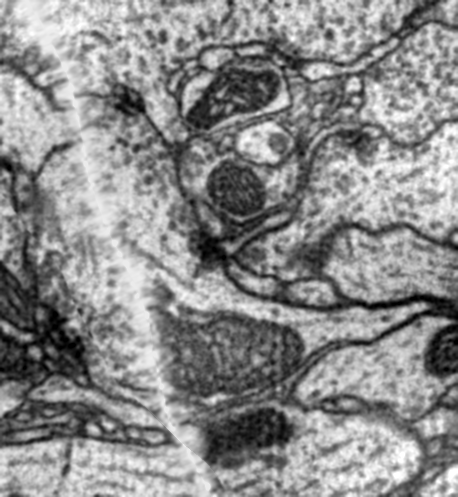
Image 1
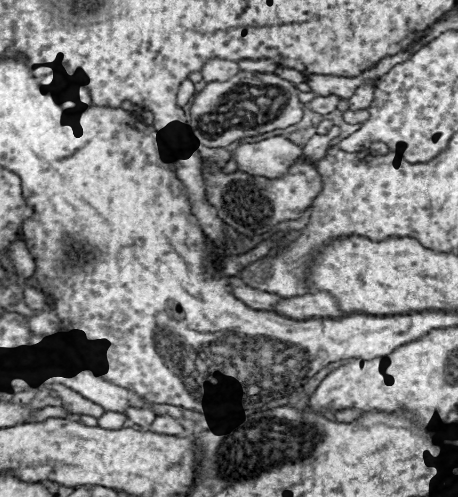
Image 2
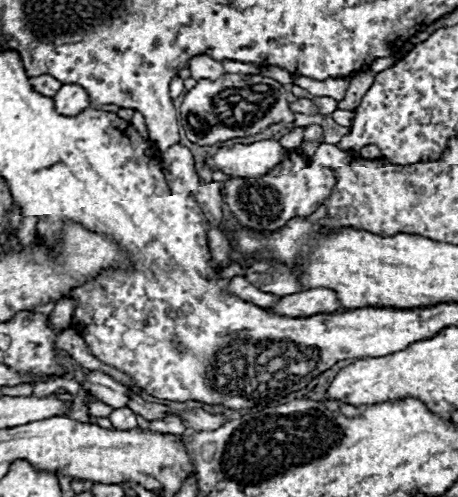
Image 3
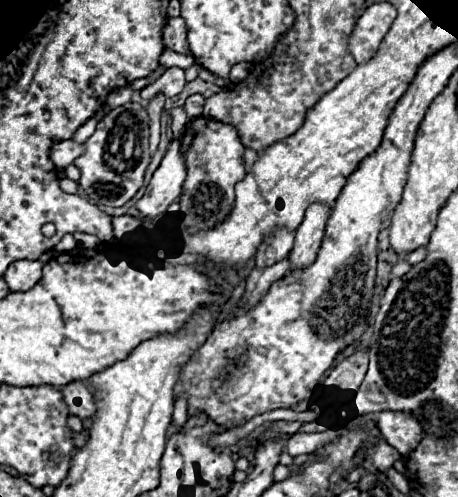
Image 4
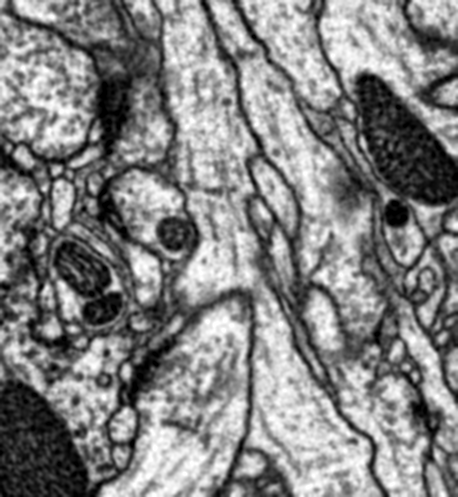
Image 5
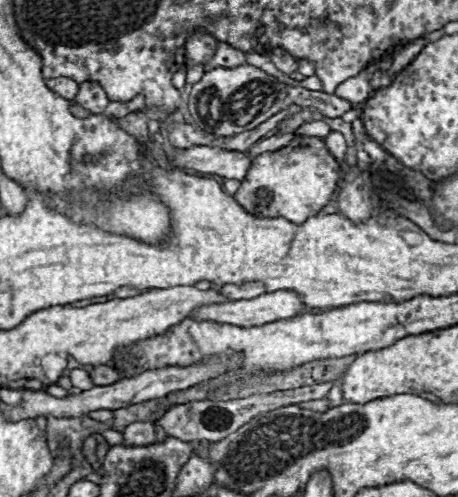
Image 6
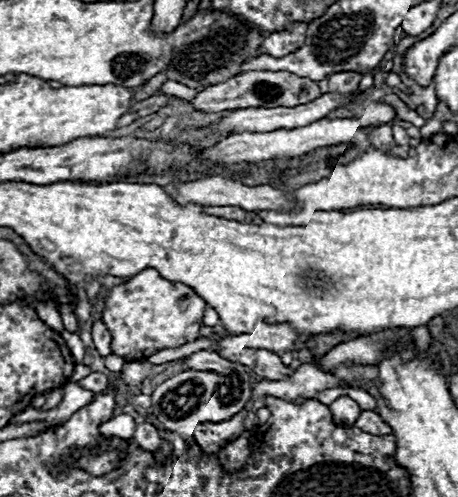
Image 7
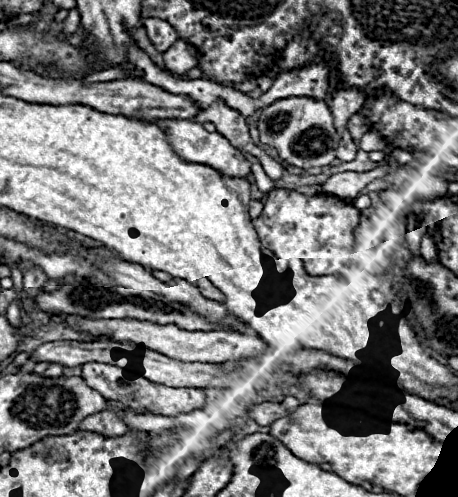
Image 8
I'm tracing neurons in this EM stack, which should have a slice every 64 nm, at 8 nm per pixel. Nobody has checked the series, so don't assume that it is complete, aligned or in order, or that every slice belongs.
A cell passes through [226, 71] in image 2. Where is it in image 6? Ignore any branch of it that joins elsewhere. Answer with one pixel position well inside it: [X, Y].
[201, 47]

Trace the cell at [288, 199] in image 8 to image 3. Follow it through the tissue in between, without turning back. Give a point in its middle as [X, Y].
[261, 202]

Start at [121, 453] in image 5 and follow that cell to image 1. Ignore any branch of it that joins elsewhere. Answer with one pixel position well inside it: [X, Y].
[47, 77]

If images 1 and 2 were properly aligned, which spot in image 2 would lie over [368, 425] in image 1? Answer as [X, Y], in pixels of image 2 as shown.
[377, 439]

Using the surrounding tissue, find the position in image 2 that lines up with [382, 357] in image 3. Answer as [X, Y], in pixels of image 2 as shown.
[372, 359]

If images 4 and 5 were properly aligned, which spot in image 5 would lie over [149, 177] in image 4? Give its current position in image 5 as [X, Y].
[124, 268]

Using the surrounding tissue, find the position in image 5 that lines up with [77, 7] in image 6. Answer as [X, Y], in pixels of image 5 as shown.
[41, 463]

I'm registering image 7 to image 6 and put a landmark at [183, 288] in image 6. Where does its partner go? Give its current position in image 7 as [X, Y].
[277, 224]

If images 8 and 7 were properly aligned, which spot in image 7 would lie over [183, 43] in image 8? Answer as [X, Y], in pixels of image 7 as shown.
[346, 423]

